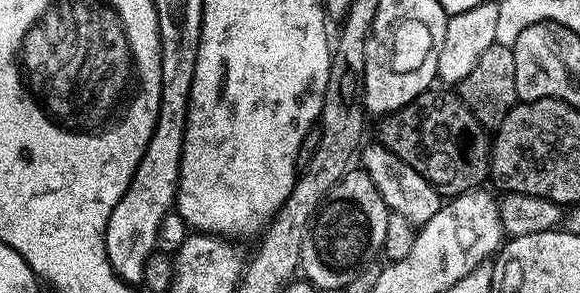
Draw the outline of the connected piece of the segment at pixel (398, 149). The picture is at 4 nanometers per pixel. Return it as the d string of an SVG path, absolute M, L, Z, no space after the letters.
M432 88L400 110L386 115L379 126L378 141L389 148L409 168L413 168L444 196L464 194L488 181L491 173L492 139L488 127L473 116L458 93Z

